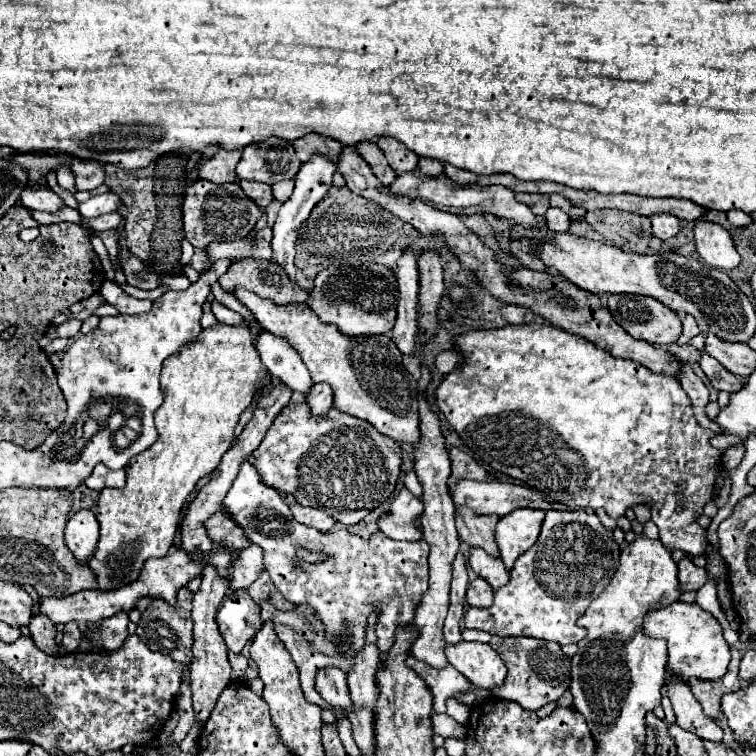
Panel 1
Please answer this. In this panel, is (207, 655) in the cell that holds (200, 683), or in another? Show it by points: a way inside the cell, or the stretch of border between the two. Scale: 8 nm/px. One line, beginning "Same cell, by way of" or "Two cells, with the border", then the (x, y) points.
Same cell, by way of (207, 671)

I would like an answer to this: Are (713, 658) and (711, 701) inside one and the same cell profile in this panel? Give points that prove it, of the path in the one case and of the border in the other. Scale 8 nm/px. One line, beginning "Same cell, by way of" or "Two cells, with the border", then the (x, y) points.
Two cells, with the border (688, 682), (692, 678), (703, 680), (718, 680), (719, 678), (725, 676), (725, 674), (727, 673), (727, 666), (731, 661), (730, 647)

